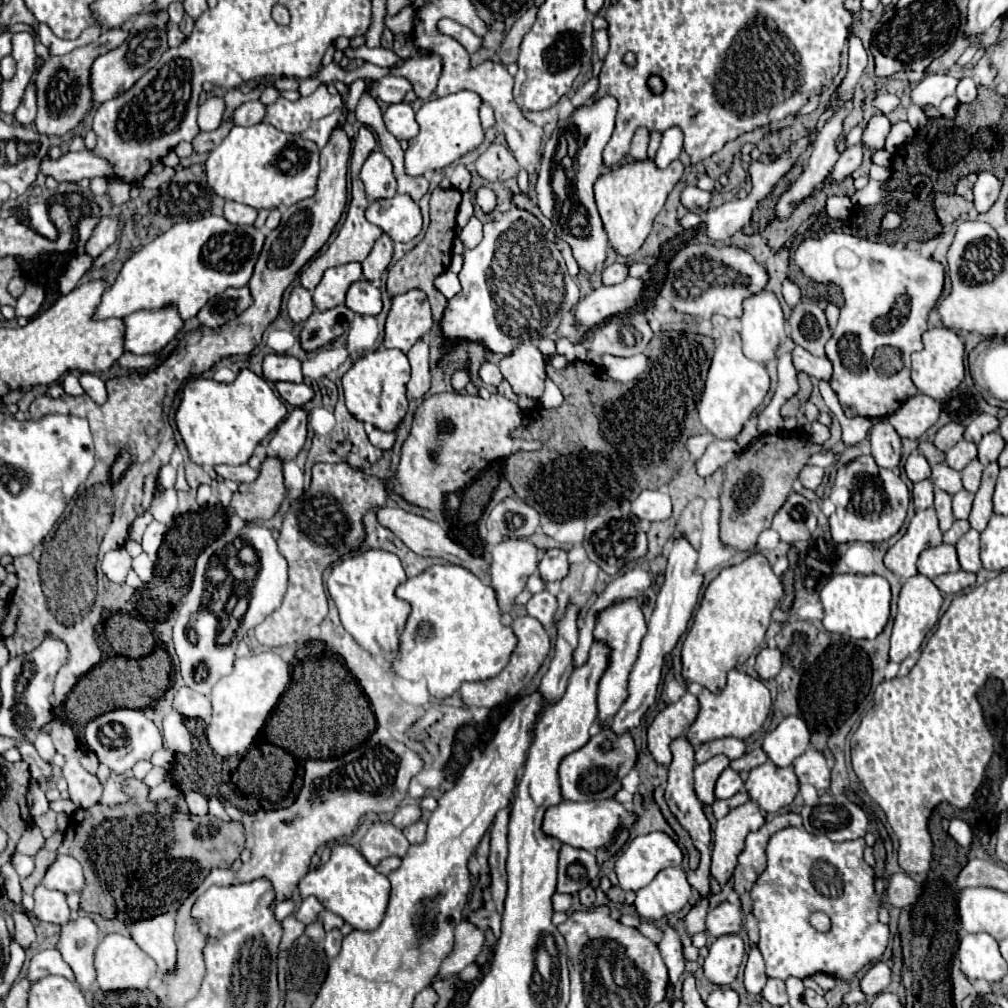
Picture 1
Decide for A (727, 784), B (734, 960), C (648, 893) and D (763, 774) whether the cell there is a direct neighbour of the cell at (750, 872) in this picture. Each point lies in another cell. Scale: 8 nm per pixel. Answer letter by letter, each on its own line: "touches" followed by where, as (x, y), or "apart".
A: apart
B: apart
C: apart
D: touches (776, 813)

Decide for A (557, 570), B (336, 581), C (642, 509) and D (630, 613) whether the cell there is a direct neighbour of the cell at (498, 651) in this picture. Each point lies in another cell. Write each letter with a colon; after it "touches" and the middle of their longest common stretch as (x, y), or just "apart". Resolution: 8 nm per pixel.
A: apart
B: touches (406, 619)
C: apart
D: apart

